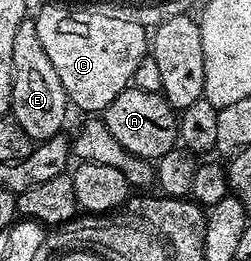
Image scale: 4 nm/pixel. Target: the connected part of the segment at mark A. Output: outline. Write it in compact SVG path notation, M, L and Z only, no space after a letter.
M129 87L103 110L101 120L109 127L113 139L117 139L125 151L138 157L157 159L176 148L179 141L179 117L162 93Z

